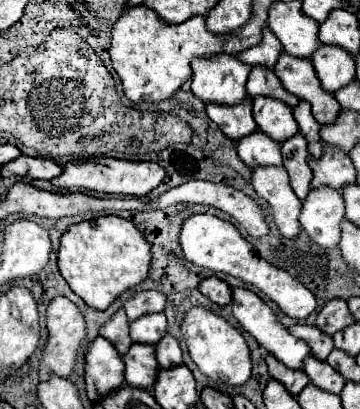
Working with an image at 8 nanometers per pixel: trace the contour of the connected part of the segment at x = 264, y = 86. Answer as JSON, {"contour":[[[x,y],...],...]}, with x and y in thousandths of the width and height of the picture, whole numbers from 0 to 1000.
{"contour":[[[700,166],[689,186],[689,230],[767,240],[778,249],[794,249],[806,264],[822,264],[833,249],[778,210],[778,196],[756,171],[733,171],[733,166]]]}

